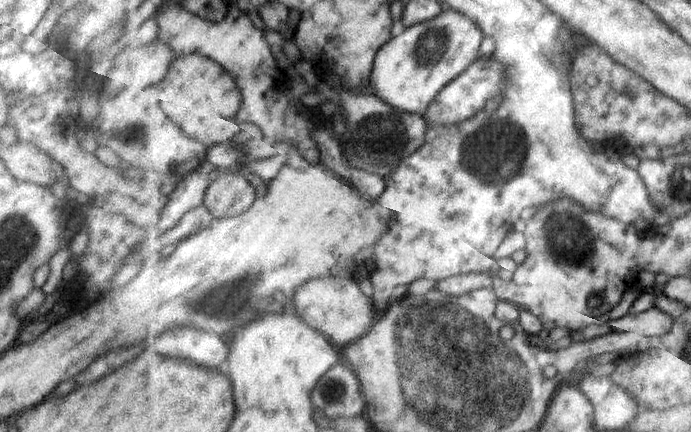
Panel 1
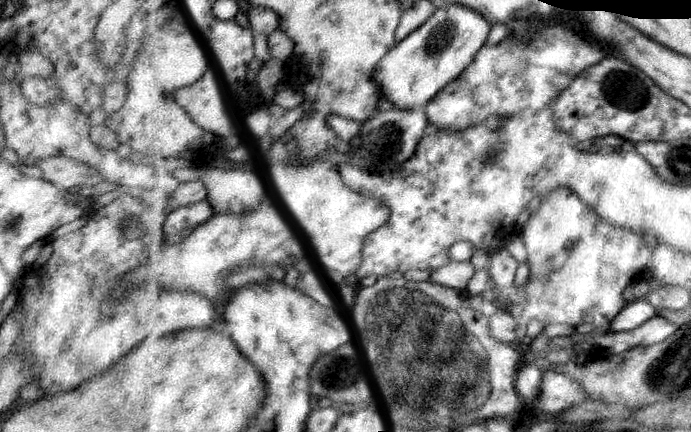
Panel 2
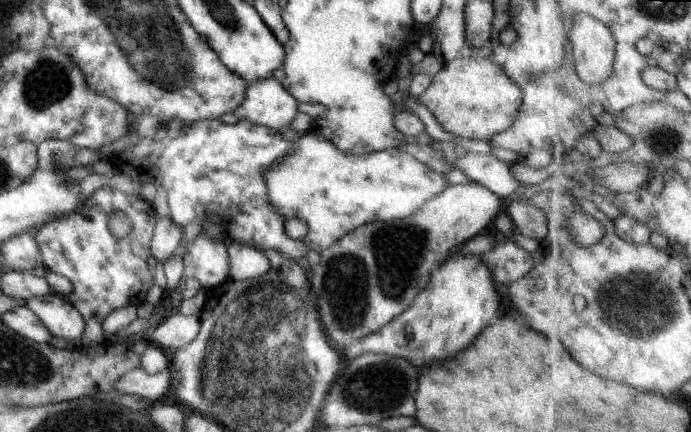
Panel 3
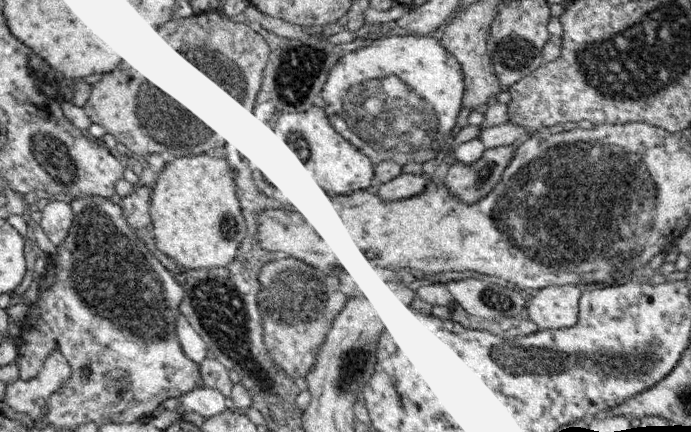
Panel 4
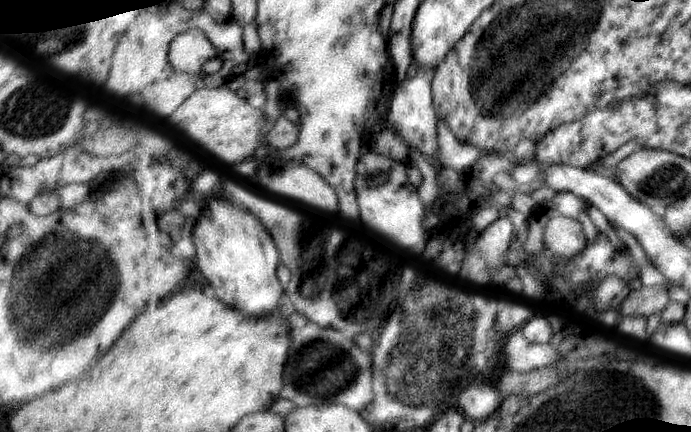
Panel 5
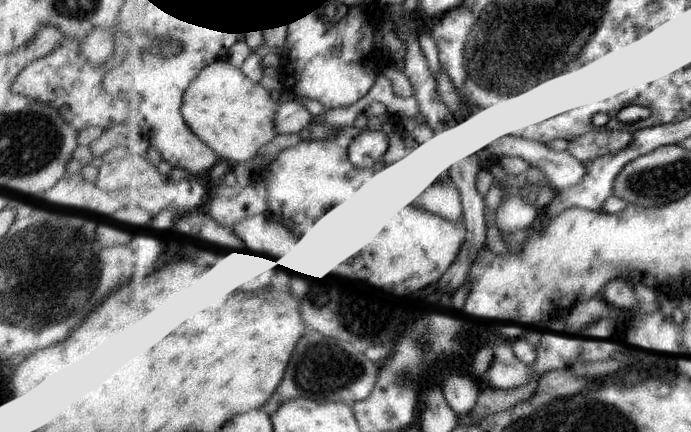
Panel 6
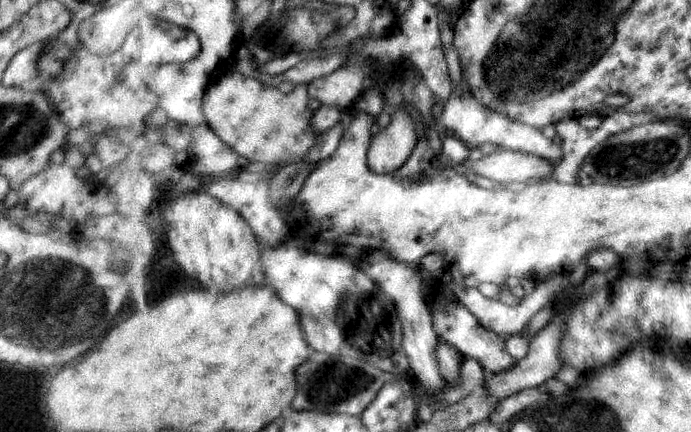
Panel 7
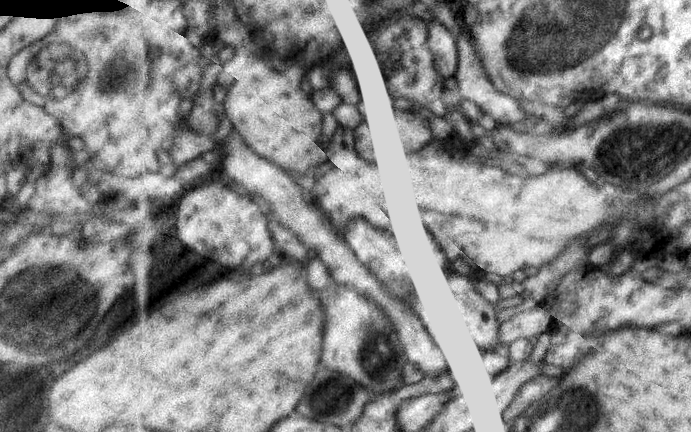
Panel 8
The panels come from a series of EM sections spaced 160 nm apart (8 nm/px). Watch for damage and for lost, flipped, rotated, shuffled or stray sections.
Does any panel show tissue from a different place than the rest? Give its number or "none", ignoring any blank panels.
4

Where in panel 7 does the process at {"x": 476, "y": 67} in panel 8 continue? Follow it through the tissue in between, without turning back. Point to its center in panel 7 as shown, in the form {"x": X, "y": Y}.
{"x": 475, "y": 126}

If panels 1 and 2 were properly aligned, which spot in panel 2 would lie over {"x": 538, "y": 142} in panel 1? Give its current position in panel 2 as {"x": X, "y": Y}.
{"x": 535, "y": 140}

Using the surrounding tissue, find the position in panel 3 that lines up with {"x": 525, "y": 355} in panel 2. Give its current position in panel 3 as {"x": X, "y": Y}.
{"x": 148, "y": 355}

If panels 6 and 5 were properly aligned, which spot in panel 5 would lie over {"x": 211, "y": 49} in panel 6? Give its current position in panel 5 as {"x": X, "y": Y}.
{"x": 206, "y": 72}

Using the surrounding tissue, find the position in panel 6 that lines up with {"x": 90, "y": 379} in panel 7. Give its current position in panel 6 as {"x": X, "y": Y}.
{"x": 72, "y": 355}

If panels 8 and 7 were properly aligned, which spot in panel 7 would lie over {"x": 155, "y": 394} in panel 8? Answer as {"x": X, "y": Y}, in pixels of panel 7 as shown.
{"x": 164, "y": 381}

